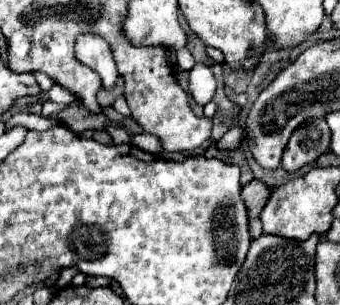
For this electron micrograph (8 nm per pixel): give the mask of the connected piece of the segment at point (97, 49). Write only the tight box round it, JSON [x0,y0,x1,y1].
[75,33,119,89]

